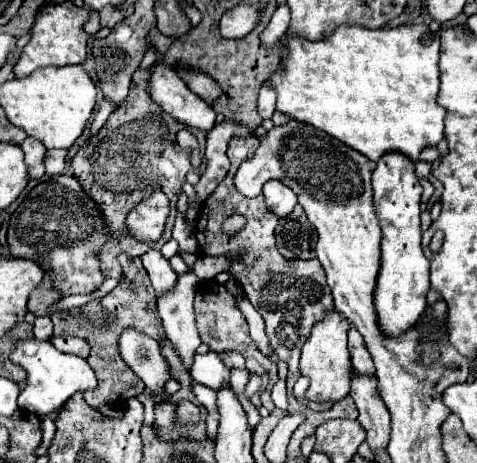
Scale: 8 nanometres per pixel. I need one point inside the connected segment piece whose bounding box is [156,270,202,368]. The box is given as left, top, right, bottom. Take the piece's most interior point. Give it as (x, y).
(175, 308)

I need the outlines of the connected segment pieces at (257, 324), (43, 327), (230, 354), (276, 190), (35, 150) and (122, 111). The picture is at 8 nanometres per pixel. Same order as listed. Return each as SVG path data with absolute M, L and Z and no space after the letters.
M238 296L238 308L242 310L248 326L250 326L250 336L254 338L256 346L262 350L262 354L270 354L270 346L268 346L268 338L266 338L266 332L264 332L264 320L262 316L258 314L258 310L250 304L250 300L246 296Z
M50 316L38 318L34 322L34 336L36 338L46 338L46 340L52 338L52 322L50 322Z
M224 351L219 354L225 366L227 368L246 368L245 358L235 351Z
M270 180L264 184L264 198L266 198L266 206L278 216L286 216L298 202L296 194L282 182L278 180Z
M28 136L20 144L20 148L24 150L24 162L28 166L28 176L30 178L42 178L44 176L44 156L46 156L46 148L42 146L42 142Z
M136 70L132 74L130 94L118 110L112 112L108 122L102 126L98 136L94 136L90 142L86 142L78 154L72 158L74 178L80 182L80 186L86 190L86 194L98 204L104 222L108 222L110 228L116 232L126 232L126 214L150 192L162 190L168 200L174 214L170 214L170 222L166 222L166 230L162 238L156 244L160 250L166 240L172 236L172 224L176 216L176 194L182 190L182 182L186 172L190 170L190 162L186 156L176 156L174 142L178 124L166 122L166 114L150 102L150 94L146 94L146 82L148 82L150 70Z

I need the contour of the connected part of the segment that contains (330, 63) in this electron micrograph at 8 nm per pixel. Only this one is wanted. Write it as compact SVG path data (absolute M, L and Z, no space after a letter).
M342 24L330 36L318 42L310 42L294 32L286 32L284 44L288 54L268 78L278 96L278 112L338 138L370 160L378 160L382 154L398 150L418 162L422 148L436 146L444 138L446 112L436 104L440 86L440 36L426 24L402 24L398 28L374 30L360 24Z

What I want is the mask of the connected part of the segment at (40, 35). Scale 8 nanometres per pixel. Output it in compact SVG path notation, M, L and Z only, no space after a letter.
M70 2L44 6L38 12L36 22L34 22L34 26L30 30L32 38L24 46L22 56L18 58L18 62L14 66L16 78L22 78L22 76L30 74L38 66L66 66L66 64L84 62L88 34L82 30L82 26L84 26L86 20L88 20L88 8L78 8L78 6L70 4Z

